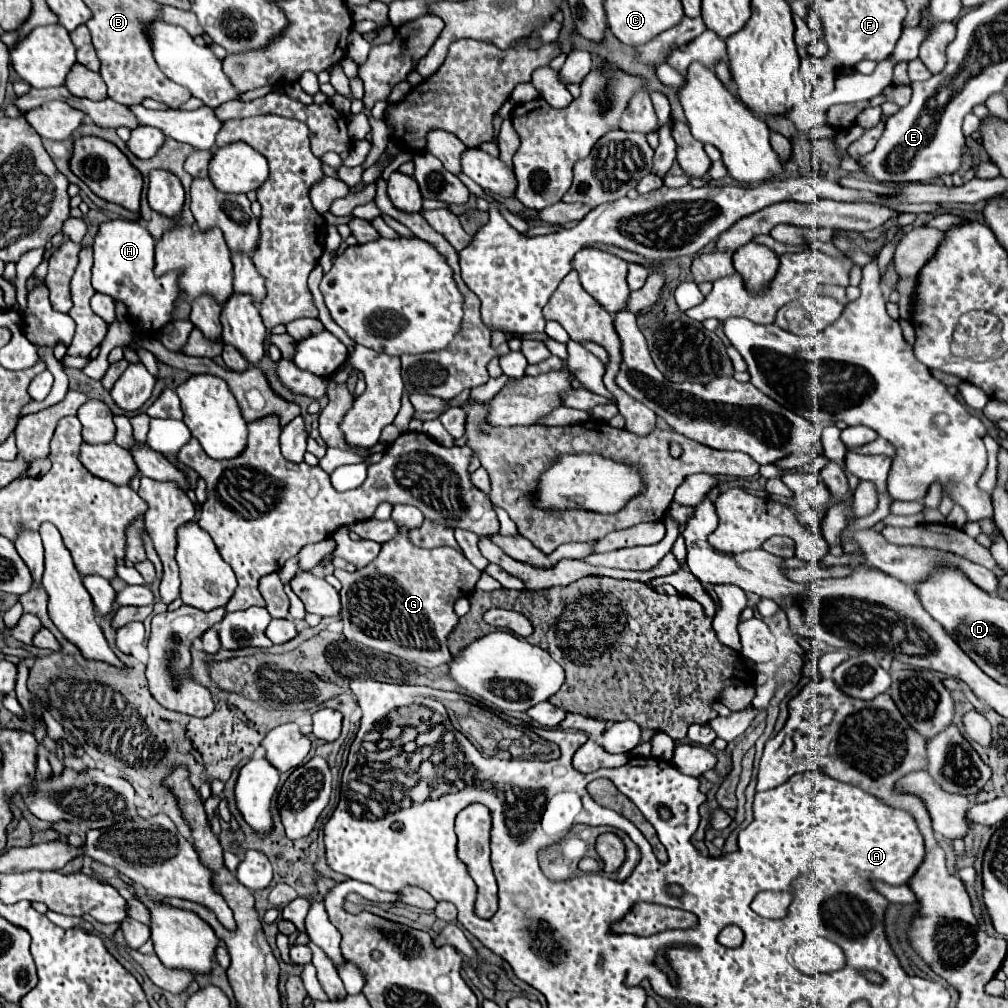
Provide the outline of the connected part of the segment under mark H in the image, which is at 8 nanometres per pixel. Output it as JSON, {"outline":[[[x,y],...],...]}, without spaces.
{"outline":[[[124,218],[102,222],[94,236],[92,248],[92,286],[96,292],[122,300],[128,306],[130,320],[142,324],[146,332],[156,332],[170,322],[170,312],[174,306],[172,302],[180,294],[180,288],[174,274],[166,274],[162,278],[154,276],[154,238],[146,228]]]}

